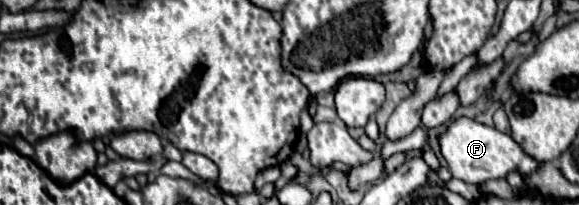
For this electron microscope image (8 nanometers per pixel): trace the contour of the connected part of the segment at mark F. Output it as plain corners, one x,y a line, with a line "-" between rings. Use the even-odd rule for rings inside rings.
459,118
447,126
447,130
439,136
441,140
441,154
449,162
449,170
455,178
465,180
469,184
485,184
487,180
501,180
511,172
525,176
535,174
543,162
537,162
533,156
525,154
521,146
509,136
485,124
479,124
469,118

